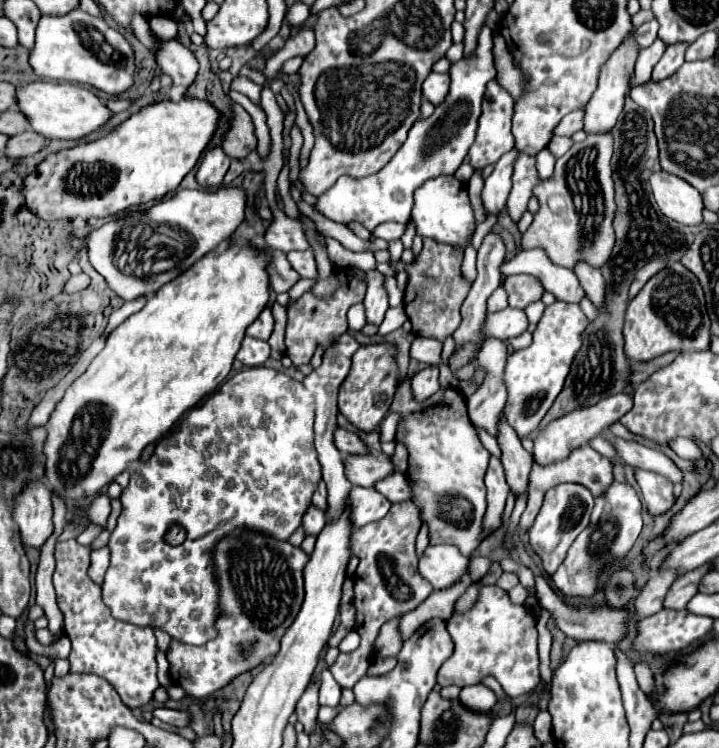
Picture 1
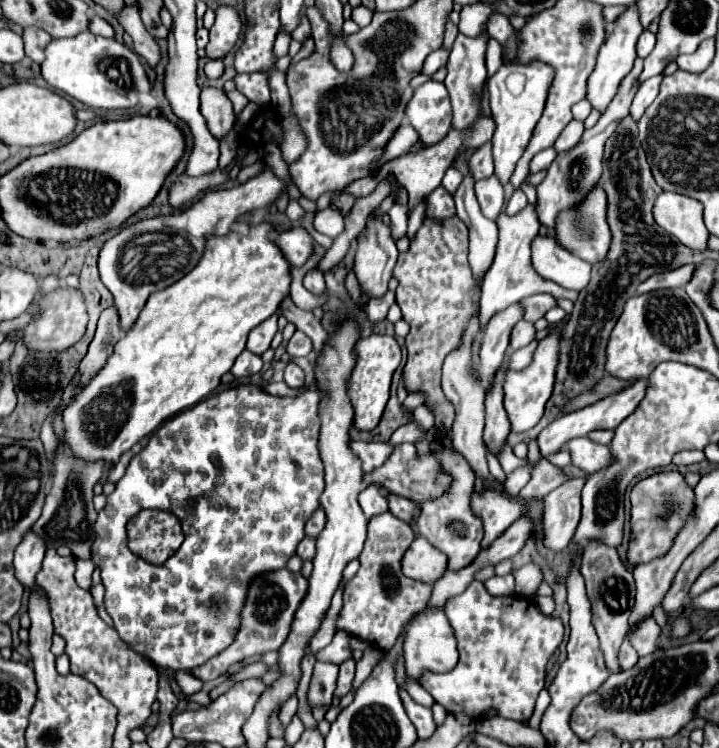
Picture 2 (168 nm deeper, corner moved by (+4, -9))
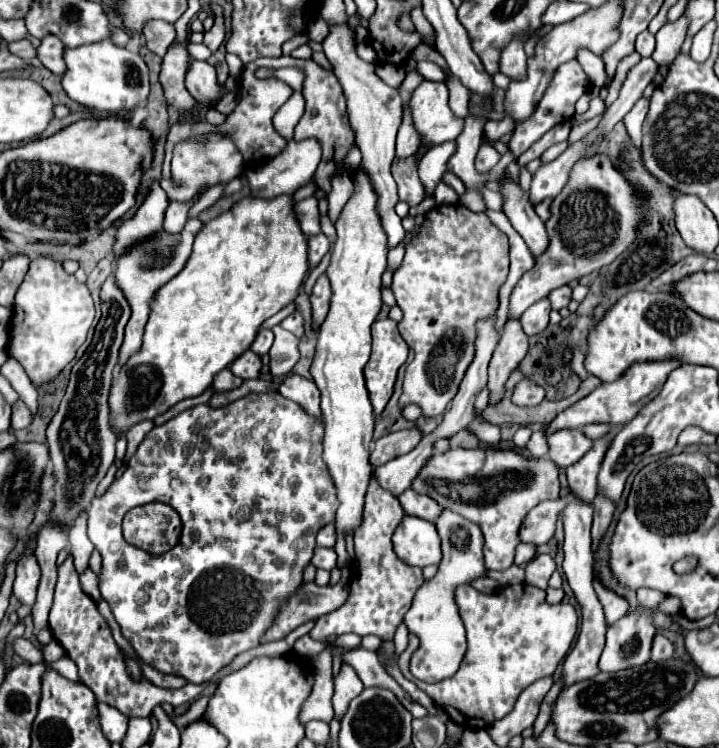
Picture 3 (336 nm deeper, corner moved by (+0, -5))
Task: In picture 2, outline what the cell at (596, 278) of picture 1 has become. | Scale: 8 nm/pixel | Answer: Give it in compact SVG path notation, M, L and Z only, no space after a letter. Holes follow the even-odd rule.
M537 234L531 242L531 264L547 280L557 282L563 288L583 290L591 280L591 266L571 252L557 246L553 238Z

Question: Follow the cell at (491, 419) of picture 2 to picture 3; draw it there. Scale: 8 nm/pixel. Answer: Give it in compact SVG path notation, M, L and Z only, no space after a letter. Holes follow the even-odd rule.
M507 322L501 332L501 340L489 362L489 404L495 406L507 396L507 380L511 372L527 354L527 336L519 322Z

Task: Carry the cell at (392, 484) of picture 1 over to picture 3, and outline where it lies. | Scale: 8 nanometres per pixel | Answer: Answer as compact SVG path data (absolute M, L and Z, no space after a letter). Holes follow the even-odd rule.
M405 490L399 496L399 502L401 502L401 506L403 506L403 510L405 510L407 516L423 518L427 522L435 522L437 514L441 514L441 510L443 510L437 502L433 502L433 498L417 494L413 490Z

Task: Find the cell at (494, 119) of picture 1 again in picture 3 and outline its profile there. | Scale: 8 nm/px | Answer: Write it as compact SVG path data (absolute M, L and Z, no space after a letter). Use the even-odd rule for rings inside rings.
M483 144L483 146L479 148L479 154L477 154L477 170L489 172L489 170L499 162L499 158L501 158L501 154L499 154L493 146Z

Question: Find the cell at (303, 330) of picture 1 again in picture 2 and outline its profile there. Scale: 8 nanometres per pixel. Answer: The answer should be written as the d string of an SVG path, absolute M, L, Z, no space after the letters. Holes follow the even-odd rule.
M289 364L287 368L285 368L285 384L289 386L289 388L293 388L293 390L299 390L299 388L303 388L303 370L297 366L297 364Z

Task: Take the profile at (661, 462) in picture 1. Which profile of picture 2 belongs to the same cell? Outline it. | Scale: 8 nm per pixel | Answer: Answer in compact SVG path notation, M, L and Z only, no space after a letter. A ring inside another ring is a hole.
M573 438L567 442L567 448L571 454L571 464L589 474L607 468L613 462L609 454L609 446L591 442L589 438Z

